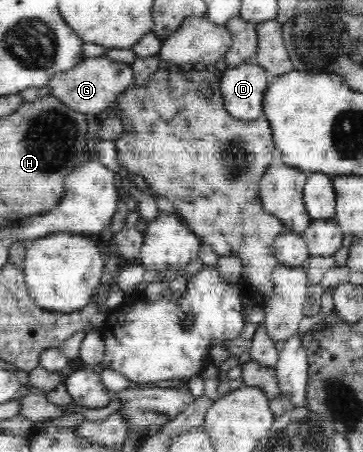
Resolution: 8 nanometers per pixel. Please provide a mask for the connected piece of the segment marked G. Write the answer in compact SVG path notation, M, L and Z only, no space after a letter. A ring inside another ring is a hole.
M106 56L85 57L78 66L52 76L45 92L52 92L68 108L85 114L98 115L113 106L119 96L133 86L133 68L128 63L116 62Z

